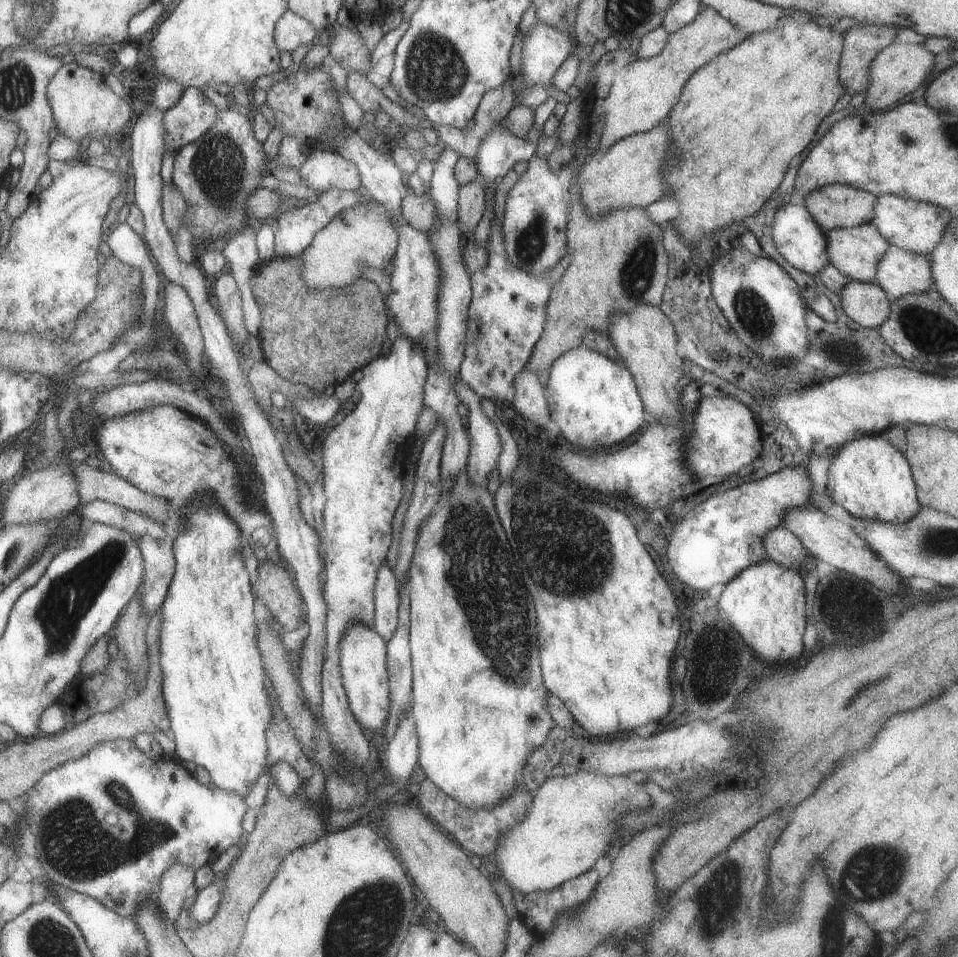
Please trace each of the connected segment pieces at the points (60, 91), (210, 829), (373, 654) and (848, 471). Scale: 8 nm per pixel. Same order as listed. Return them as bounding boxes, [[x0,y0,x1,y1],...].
[[48,61,131,142],[26,738,250,918],[339,624,389,735],[826,434,919,523]]

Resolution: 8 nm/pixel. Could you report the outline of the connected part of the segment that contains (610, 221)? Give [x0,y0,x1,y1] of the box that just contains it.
[525,157,667,372]

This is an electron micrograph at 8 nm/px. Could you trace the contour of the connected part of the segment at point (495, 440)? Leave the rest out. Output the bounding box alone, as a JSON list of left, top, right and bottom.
[455,376,501,487]

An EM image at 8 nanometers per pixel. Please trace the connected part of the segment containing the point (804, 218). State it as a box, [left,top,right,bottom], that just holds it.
[771,202,828,274]

